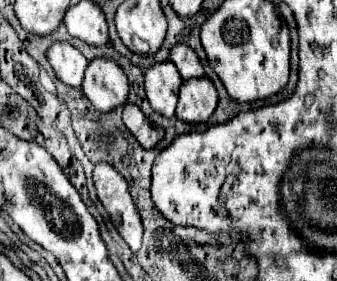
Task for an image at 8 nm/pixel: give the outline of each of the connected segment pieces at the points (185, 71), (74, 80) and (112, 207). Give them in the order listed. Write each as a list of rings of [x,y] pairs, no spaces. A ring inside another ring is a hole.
[[[178,44],[170,50],[170,60],[176,64],[180,76],[184,80],[190,80],[190,78],[200,78],[204,76],[204,68],[200,64],[200,58],[196,56],[196,52],[186,46],[186,44]]]
[[[56,42],[48,48],[48,62],[56,78],[72,88],[80,88],[88,60],[68,42]]]
[[[102,162],[94,166],[94,184],[98,200],[106,208],[112,224],[126,240],[130,250],[138,252],[142,242],[142,222],[140,212],[128,192],[126,180],[110,164]]]

